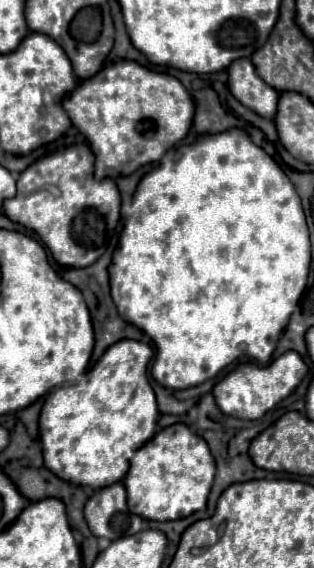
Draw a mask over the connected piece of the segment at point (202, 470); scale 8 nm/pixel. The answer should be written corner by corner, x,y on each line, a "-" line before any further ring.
173,424
173,426
167,426
161,430
155,428
156,433
151,442
145,442
133,456
131,456
131,466
129,466
129,472
123,480
125,484
125,490
127,490
127,504
129,504
129,510
133,514
139,514
141,518
147,518
147,520
177,520
177,518
185,518
189,516
191,512
197,512
197,510
203,510
205,504
207,504
207,496
209,496
209,490
211,490
211,484
213,484
213,476
215,476
215,460
211,456
211,450
207,446
207,442
197,436
195,432
189,430
189,426
185,424

